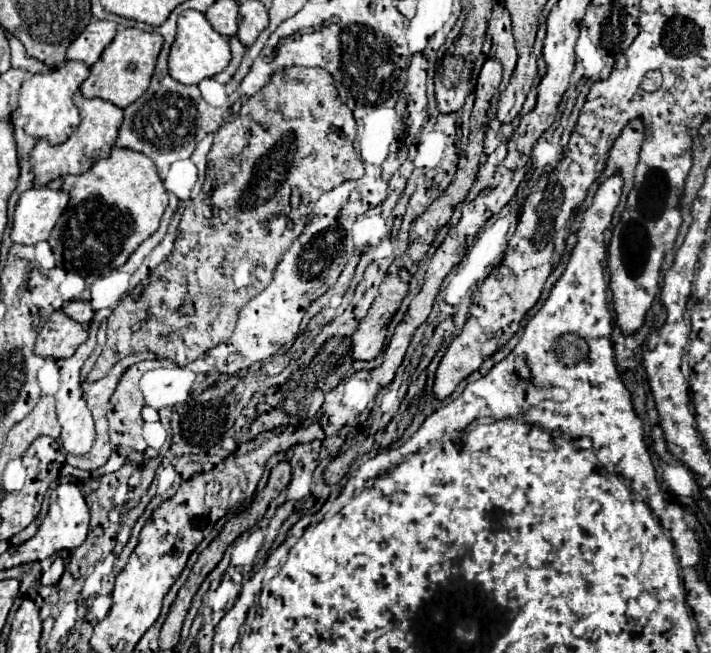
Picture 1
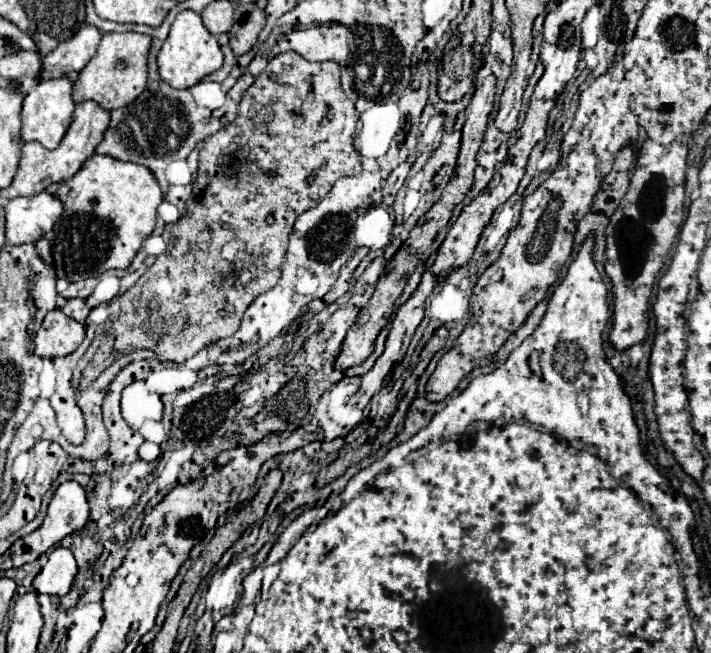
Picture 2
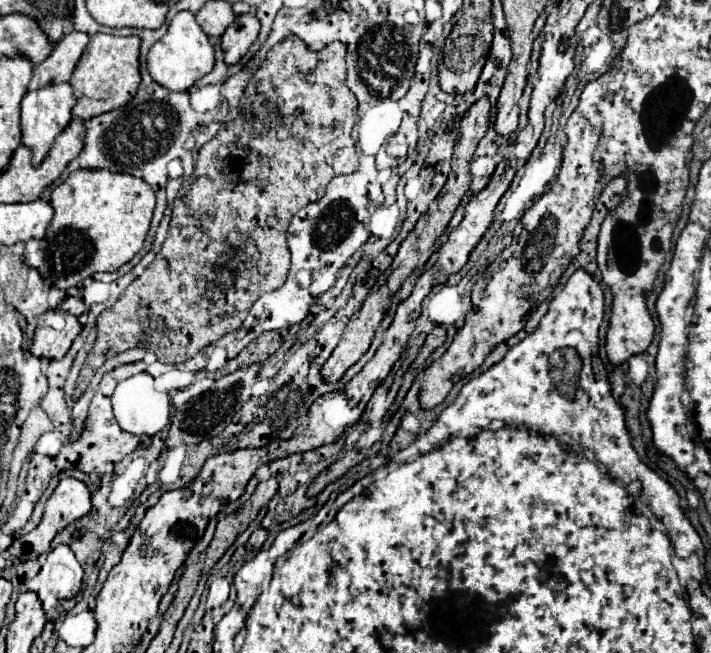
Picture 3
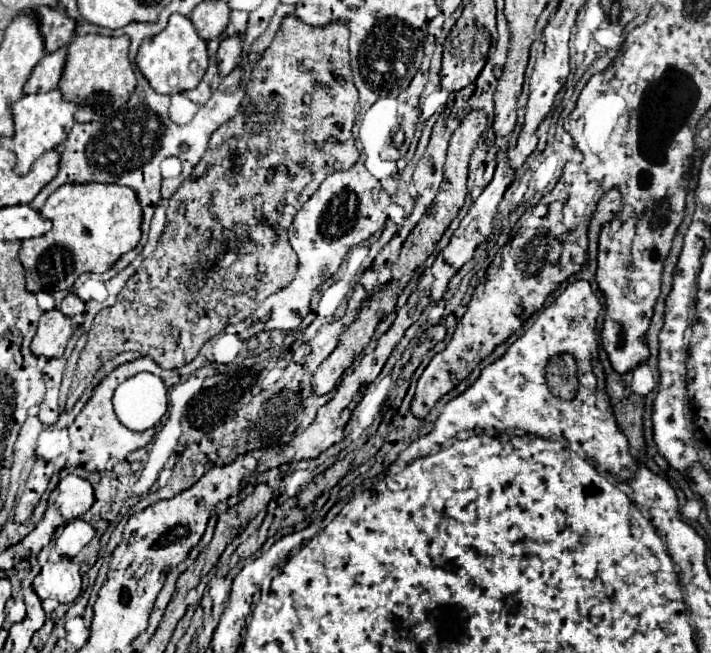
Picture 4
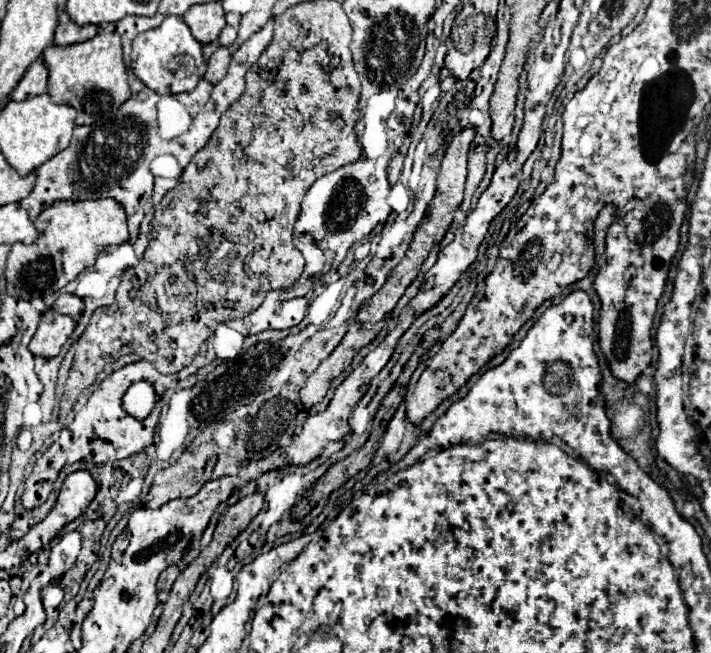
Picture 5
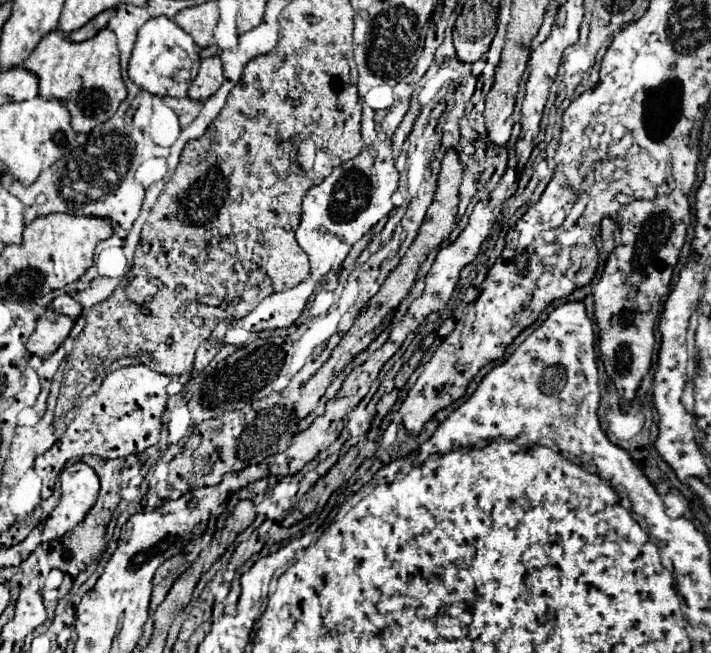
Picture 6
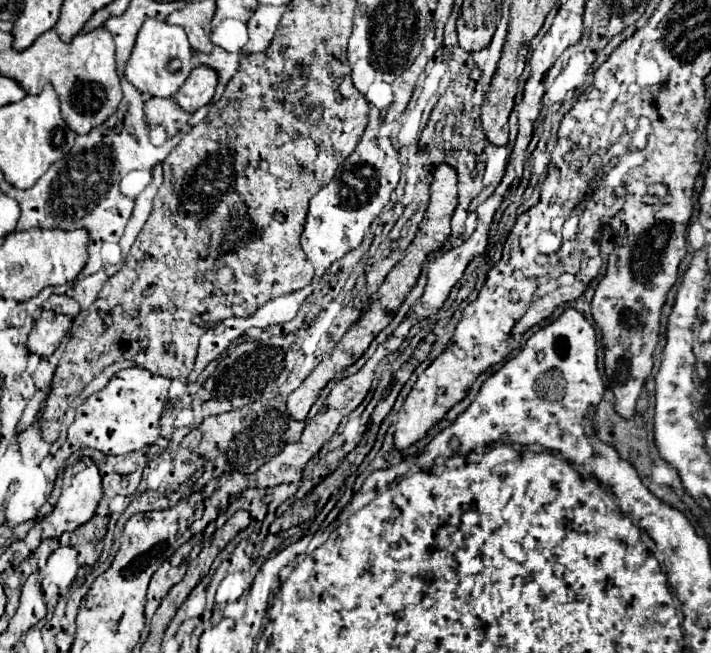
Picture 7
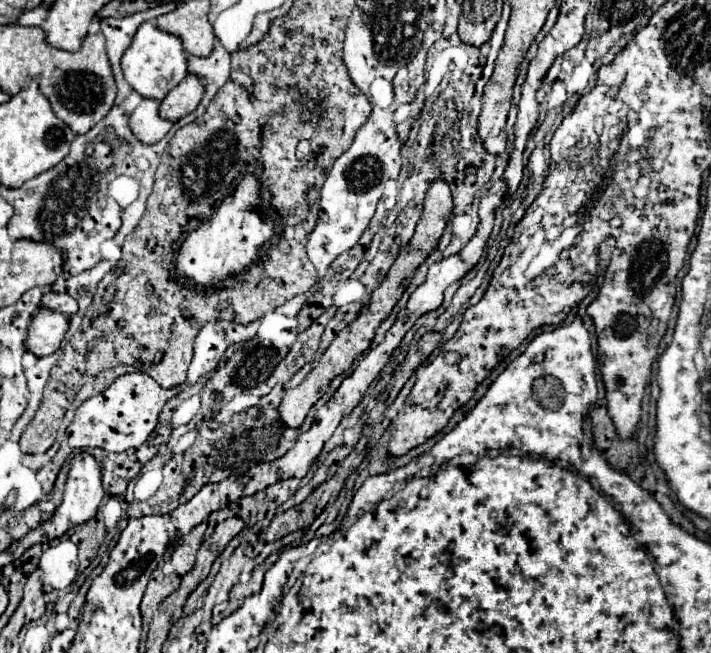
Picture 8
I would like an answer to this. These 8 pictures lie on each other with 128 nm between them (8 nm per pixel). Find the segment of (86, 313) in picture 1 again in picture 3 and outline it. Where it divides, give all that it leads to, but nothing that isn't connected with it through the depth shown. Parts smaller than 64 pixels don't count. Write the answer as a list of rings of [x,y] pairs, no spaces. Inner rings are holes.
[[[66,298],[64,302],[62,302],[62,310],[64,312],[70,312],[70,314],[74,314],[74,316],[82,316],[84,312],[86,312],[86,306],[84,306],[84,302],[80,300],[80,298]]]

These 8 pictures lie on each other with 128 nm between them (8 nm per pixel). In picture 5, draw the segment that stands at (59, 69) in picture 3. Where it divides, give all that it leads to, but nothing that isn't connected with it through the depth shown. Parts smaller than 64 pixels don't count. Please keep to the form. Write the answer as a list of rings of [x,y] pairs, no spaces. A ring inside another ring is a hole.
[[[42,60],[32,62],[28,70],[24,72],[24,78],[20,80],[20,86],[8,94],[8,100],[24,100],[28,96],[38,96],[46,92],[46,82],[48,82],[48,70]]]

